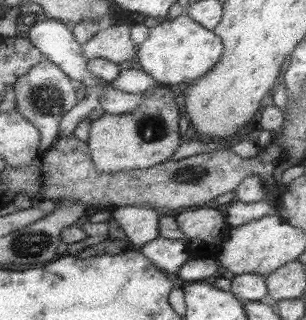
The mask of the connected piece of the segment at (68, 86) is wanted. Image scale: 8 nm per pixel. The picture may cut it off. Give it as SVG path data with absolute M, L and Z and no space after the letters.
M45 59L36 65L25 77L20 78L16 89L18 110L35 123L43 133L43 143L40 153L44 154L57 145L61 123L82 100L78 98L78 85L54 61Z

